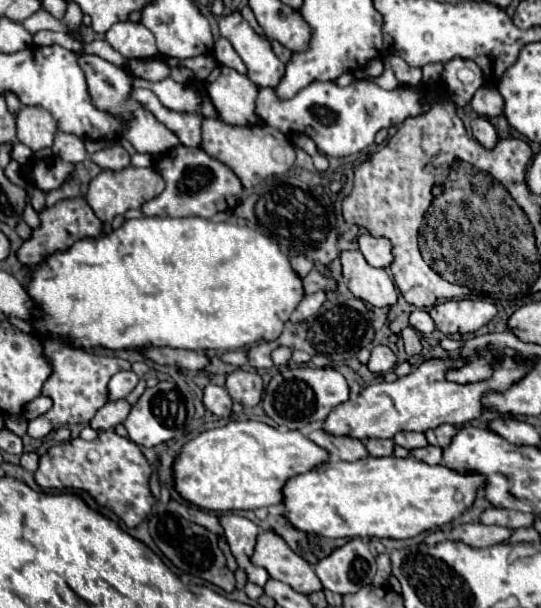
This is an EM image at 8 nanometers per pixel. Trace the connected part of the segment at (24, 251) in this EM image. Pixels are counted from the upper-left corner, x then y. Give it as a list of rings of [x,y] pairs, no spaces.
[[[83,196],[79,198],[69,198],[69,200],[59,200],[53,206],[45,206],[39,212],[39,228],[33,228],[31,238],[23,240],[23,244],[17,250],[17,260],[25,266],[33,266],[39,264],[45,256],[53,254],[55,250],[65,250],[69,248],[73,242],[87,238],[87,236],[99,236],[103,230],[103,222],[95,216],[95,212],[89,208],[87,200]]]

